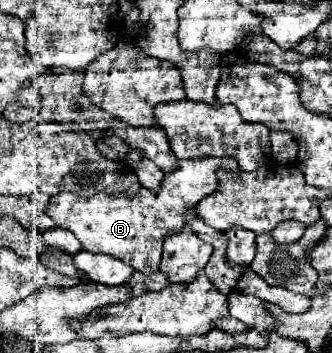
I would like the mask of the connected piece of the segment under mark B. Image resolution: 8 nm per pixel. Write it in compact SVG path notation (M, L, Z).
M201 157L201 159L187 159L181 161L181 165L177 167L177 171L167 173L163 179L163 187L159 189L159 193L147 193L147 189L141 189L141 193L129 197L123 193L115 193L115 195L107 195L107 193L95 193L91 197L77 197L73 193L59 193L53 195L49 199L49 207L47 207L47 215L57 223L57 227L71 231L83 245L83 251L89 253L105 253L111 257L119 257L123 263L131 265L133 269L137 269L139 273L155 273L159 269L159 261L161 261L161 251L163 251L163 241L169 233L173 231L181 231L185 221L183 215L189 207L197 205L197 201L201 201L207 195L213 195L217 191L217 173L219 171L227 171L227 173L239 173L239 165L237 159L233 157Z

